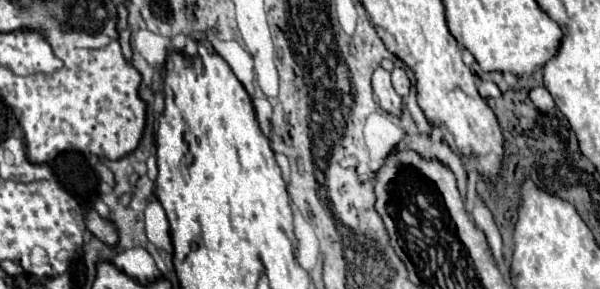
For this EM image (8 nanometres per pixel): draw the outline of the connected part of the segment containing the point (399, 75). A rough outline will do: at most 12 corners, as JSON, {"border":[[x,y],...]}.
{"border":[[404,69],[392,71],[392,85],[400,97],[410,91],[410,79]]}

